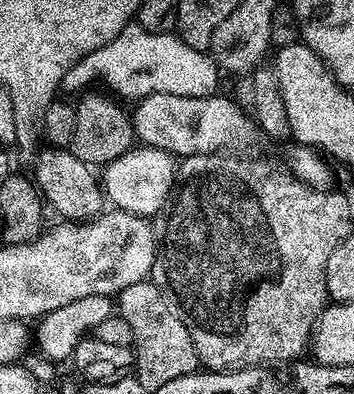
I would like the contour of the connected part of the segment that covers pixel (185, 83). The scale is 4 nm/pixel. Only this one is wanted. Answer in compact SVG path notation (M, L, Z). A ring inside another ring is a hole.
M129 21L122 33L114 37L114 41L102 45L102 49L94 49L82 57L78 65L70 68L64 74L63 86L84 87L95 79L101 79L109 87L109 92L117 91L112 93L121 100L131 101L142 100L154 93L178 97L210 97L217 94L219 74L218 64L208 51L199 51L186 45L186 41L182 41L175 33L156 33L141 23Z

